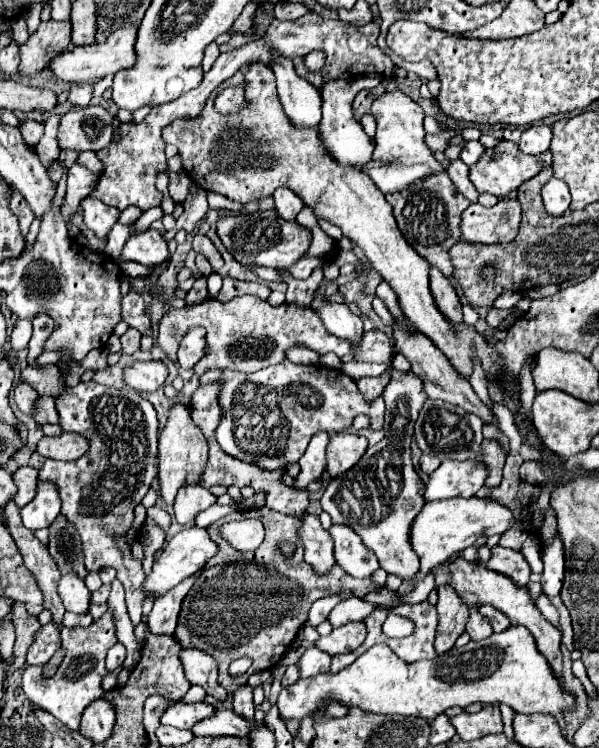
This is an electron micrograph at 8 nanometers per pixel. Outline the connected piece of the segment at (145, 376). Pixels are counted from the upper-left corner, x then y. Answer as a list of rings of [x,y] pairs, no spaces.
[[[160,360],[134,362],[124,370],[124,382],[138,392],[156,392],[164,386],[168,378],[168,368]]]

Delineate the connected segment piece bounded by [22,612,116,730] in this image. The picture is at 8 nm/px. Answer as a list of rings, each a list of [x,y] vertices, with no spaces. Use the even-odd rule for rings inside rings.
[[[108,612],[86,628],[62,628],[62,648],[66,652],[64,660],[60,662],[56,674],[50,678],[42,676],[42,666],[26,666],[22,674],[22,692],[26,700],[32,706],[38,706],[56,716],[70,730],[78,730],[84,708],[104,694],[102,678],[108,674],[104,658],[114,644],[116,644],[114,624]]]

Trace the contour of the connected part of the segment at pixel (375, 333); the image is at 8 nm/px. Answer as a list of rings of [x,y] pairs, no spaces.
[[[370,330],[362,336],[361,345],[355,351],[358,362],[390,362],[394,356],[390,336],[382,330]]]

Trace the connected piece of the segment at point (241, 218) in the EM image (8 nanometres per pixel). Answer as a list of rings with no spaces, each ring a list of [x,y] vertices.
[[[266,210],[262,214],[242,212],[236,216],[222,218],[218,222],[218,236],[228,248],[228,252],[246,268],[250,264],[260,264],[270,268],[290,268],[292,264],[296,264],[300,258],[306,256],[312,242],[312,234],[308,228],[300,228],[296,220],[278,218],[274,210]]]

